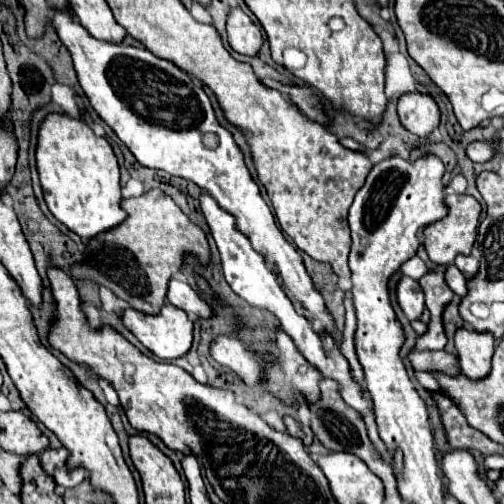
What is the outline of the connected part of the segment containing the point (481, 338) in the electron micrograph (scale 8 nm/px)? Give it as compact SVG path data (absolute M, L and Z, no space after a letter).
M461 328L455 334L455 346L463 374L475 382L485 378L485 374L491 370L493 334Z

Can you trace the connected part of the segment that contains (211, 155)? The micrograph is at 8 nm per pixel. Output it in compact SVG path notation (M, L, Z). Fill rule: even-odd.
M55 10L51 22L57 36L73 56L79 84L91 106L131 150L139 166L165 170L171 176L191 180L199 188L207 190L223 210L235 216L235 226L245 232L253 248L261 252L269 268L281 280L293 306L313 322L313 330L321 330L321 334L335 338L337 326L323 296L313 286L297 248L287 242L283 232L277 228L267 202L261 198L257 184L245 168L239 146L233 142L229 130L217 122L205 90L175 64L153 56L145 48L95 40L67 10ZM209 132L217 134L217 148L207 148L203 144L203 136Z

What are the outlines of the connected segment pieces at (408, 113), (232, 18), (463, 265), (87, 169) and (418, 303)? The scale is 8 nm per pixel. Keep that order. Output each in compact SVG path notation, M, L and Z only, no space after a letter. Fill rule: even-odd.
M419 92L401 96L397 112L403 128L407 128L419 138L427 138L439 126L439 118L441 118L435 100Z
M233 8L229 12L227 36L229 36L229 46L237 54L257 56L263 46L261 30L251 22L251 18L245 12L241 12L241 8Z
M457 256L453 264L461 270L461 274L463 274L467 280L477 276L477 270L479 270L479 260L477 260L477 258L473 258L473 256Z
M49 114L39 130L39 142L37 142L37 168L39 168L39 180L43 186L45 202L49 212L65 224L71 232L75 232L79 238L89 240L95 238L101 232L107 232L121 224L127 214L121 208L121 184L119 184L119 164L117 158L105 138L99 138L93 134L93 130L75 118L69 118L67 114Z
M403 276L397 286L397 298L399 298L399 306L403 308L403 312L409 320L421 318L421 314L425 310L425 298L423 298L423 290L417 280Z

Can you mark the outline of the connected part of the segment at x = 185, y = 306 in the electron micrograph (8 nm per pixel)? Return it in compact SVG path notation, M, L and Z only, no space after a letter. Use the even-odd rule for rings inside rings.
M173 278L173 280L169 282L167 300L169 300L173 306L177 306L177 308L181 308L181 310L185 310L187 314L197 316L197 318L211 318L211 316L215 314L213 306L211 306L197 290L193 290L187 282L181 282L181 280L177 280L177 278Z

